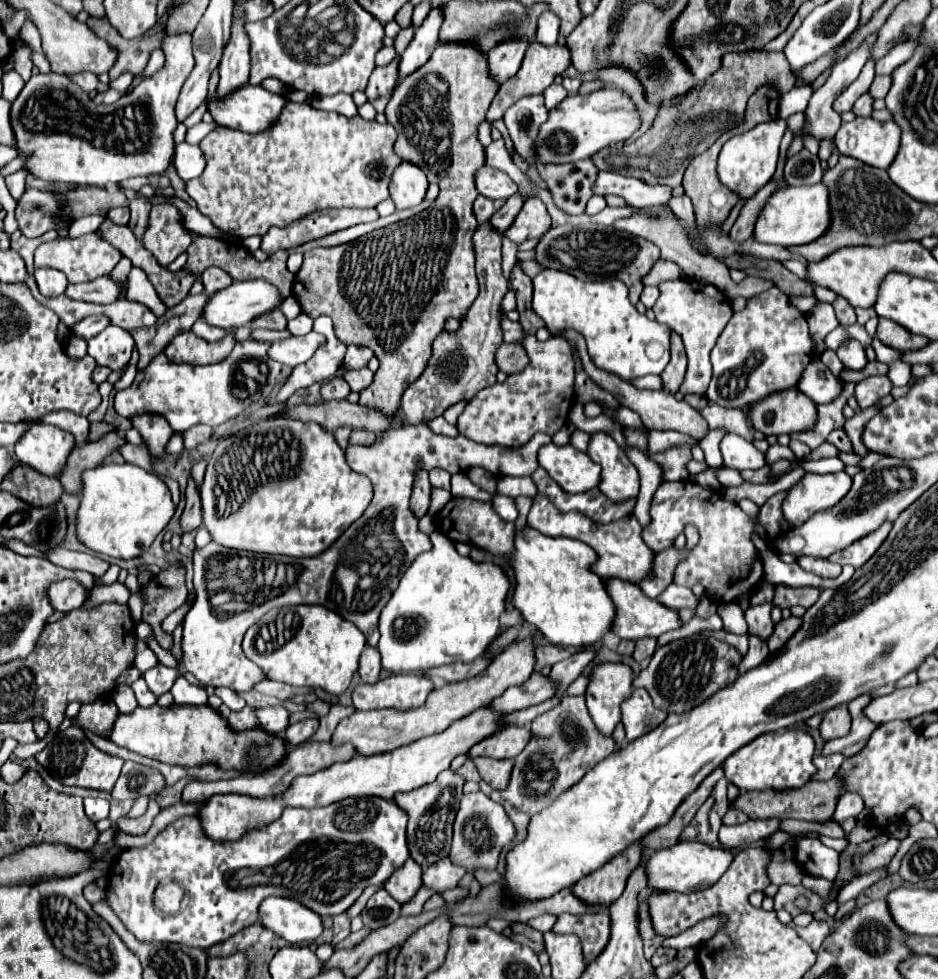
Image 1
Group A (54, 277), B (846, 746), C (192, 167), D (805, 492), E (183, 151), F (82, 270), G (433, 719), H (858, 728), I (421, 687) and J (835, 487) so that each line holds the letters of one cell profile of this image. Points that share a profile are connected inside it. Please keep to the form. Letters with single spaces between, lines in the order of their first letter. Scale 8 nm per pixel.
A
B H
C E
D J
F
G
I

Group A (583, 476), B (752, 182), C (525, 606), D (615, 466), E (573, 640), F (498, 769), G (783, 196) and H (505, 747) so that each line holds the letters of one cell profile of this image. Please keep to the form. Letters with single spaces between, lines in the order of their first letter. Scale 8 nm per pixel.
A
B
C E
D
F
G
H

